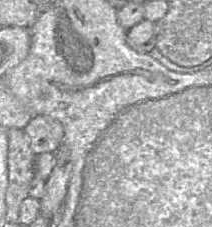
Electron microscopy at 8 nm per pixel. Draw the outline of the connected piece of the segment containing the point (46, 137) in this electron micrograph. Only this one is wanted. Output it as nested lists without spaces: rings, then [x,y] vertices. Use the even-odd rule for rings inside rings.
[[[47,115],[33,116],[23,130],[30,139],[30,146],[35,155],[54,153],[64,135],[62,124]]]

